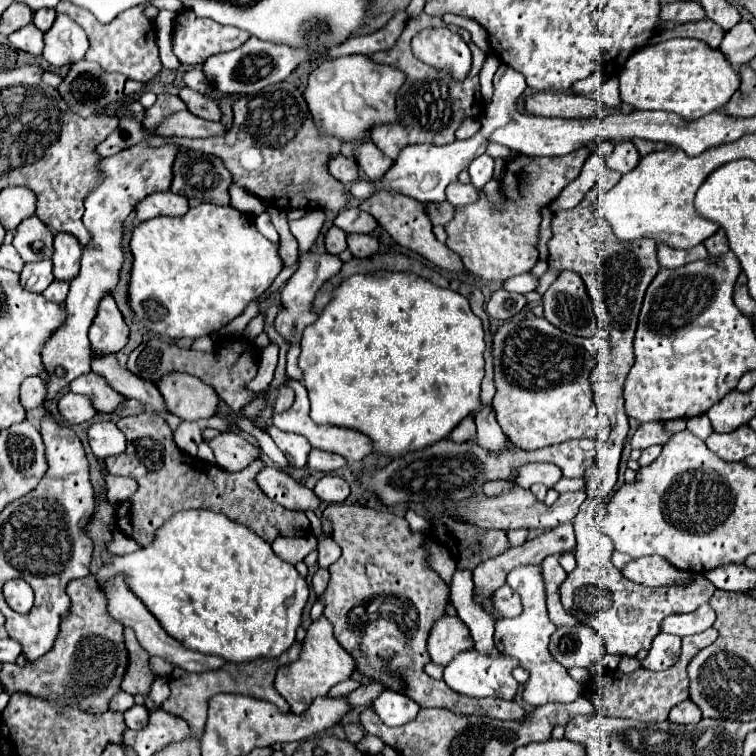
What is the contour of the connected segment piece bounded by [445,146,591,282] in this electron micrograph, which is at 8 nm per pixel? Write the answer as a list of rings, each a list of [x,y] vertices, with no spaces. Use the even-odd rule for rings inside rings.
[[[489,146],[487,154],[503,158],[505,172],[499,180],[499,194],[503,196],[501,208],[493,208],[485,192],[479,190],[479,200],[473,204],[457,206],[455,216],[445,224],[447,246],[461,256],[463,268],[469,274],[475,274],[489,282],[505,282],[507,278],[529,272],[539,260],[537,240],[541,224],[541,208],[551,204],[559,192],[573,182],[585,160],[589,158],[589,148],[573,150],[573,154],[553,156],[553,158],[535,158],[535,156],[513,156],[505,146]]]

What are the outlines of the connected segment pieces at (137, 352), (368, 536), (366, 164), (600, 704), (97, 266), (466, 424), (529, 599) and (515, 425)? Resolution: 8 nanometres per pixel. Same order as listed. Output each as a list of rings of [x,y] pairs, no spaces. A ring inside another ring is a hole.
[[[233,336],[219,338],[215,342],[213,354],[185,350],[185,348],[179,348],[179,346],[171,344],[171,342],[151,338],[149,342],[139,344],[131,352],[129,362],[127,362],[129,372],[133,372],[135,376],[139,376],[143,380],[149,380],[153,384],[157,384],[165,374],[171,374],[171,372],[193,374],[193,376],[201,378],[203,382],[209,382],[217,390],[221,400],[233,412],[241,412],[243,406],[247,406],[249,402],[253,402],[257,398],[257,394],[247,388],[247,382],[251,382],[255,378],[257,368],[259,368],[259,348],[253,342],[249,342],[247,338],[243,338],[243,336],[239,336],[239,338],[233,338]]]
[[[329,504],[323,510],[323,518],[327,518],[333,526],[331,538],[341,546],[341,558],[329,566],[329,586],[319,596],[325,604],[325,616],[333,624],[333,634],[337,642],[353,656],[357,672],[367,676],[373,682],[381,682],[387,690],[405,694],[413,698],[421,708],[447,708],[457,714],[477,714],[489,716],[497,720],[521,720],[525,718],[525,710],[501,698],[469,698],[453,692],[443,680],[433,680],[425,674],[425,664],[429,662],[427,654],[427,636],[433,628],[437,616],[445,612],[449,602],[449,586],[441,580],[437,572],[427,566],[427,552],[423,550],[423,534],[413,534],[405,518],[395,516],[391,512],[377,512],[365,506],[345,506],[345,504]]]
[[[365,140],[361,142],[355,152],[353,152],[357,164],[363,168],[363,172],[371,178],[371,182],[379,184],[381,182],[381,176],[385,174],[385,170],[389,170],[389,166],[393,164],[391,158],[385,158],[385,154],[371,142],[371,140]]]
[[[707,628],[701,634],[685,636],[683,638],[683,652],[679,662],[665,670],[665,672],[653,672],[647,668],[639,668],[631,674],[623,674],[619,670],[609,674],[609,680],[599,688],[599,678],[593,680],[593,688],[589,694],[589,700],[595,706],[595,712],[601,716],[623,716],[623,718],[633,718],[633,720],[643,720],[643,722],[663,722],[669,716],[669,710],[689,698],[689,678],[687,678],[687,666],[691,658],[703,650],[705,646],[713,644],[717,640],[717,630]]]
[[[137,144],[133,148],[121,150],[119,154],[111,158],[103,158],[97,168],[103,174],[103,180],[89,192],[85,198],[85,214],[83,222],[93,234],[91,244],[83,248],[81,258],[81,272],[77,278],[71,280],[69,294],[65,298],[65,310],[67,320],[61,324],[45,342],[41,350],[43,366],[47,372],[47,398],[45,402],[53,400],[65,386],[69,386],[77,376],[91,372],[91,348],[89,348],[89,326],[93,324],[93,318],[97,314],[97,306],[103,296],[113,294],[119,282],[119,272],[123,268],[125,256],[123,256],[123,222],[125,218],[135,210],[135,204],[141,202],[145,196],[155,192],[167,192],[173,180],[173,158],[177,154],[179,146],[165,144],[159,148],[149,148],[147,144]],[[55,368],[61,368],[63,374],[59,376]]]
[[[465,418],[459,422],[459,426],[447,436],[453,442],[463,442],[463,440],[475,440],[475,422],[473,418]]]
[[[519,566],[509,572],[507,584],[521,594],[523,600],[523,612],[517,618],[511,620],[499,620],[495,622],[495,646],[499,652],[509,654],[521,662],[525,670],[529,670],[529,680],[523,690],[523,700],[531,706],[543,706],[547,702],[573,702],[581,696],[581,684],[573,680],[567,670],[555,662],[555,658],[549,654],[547,644],[549,636],[555,630],[555,624],[547,616],[545,608],[545,584],[541,576],[541,566]]]
[[[525,318],[521,322],[505,322],[493,334],[493,370],[495,370],[495,396],[493,412],[509,436],[509,440],[523,450],[537,450],[553,444],[561,444],[573,438],[595,438],[599,432],[599,420],[591,408],[591,400],[583,400],[583,388],[589,388],[589,374],[597,362],[603,362],[611,346],[605,338],[579,338],[557,330],[545,318]]]

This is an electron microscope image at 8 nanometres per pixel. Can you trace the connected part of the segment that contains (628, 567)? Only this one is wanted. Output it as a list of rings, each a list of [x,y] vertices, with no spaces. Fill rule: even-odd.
[[[643,556],[637,560],[631,560],[621,568],[621,574],[637,584],[643,586],[687,586],[689,574],[679,572],[677,568],[669,566],[663,558],[657,556]]]

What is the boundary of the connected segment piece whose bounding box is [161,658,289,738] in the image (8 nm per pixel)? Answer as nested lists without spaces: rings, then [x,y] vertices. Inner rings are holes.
[[[261,658],[257,662],[247,662],[247,664],[227,664],[221,670],[211,670],[211,672],[205,672],[205,674],[189,674],[187,670],[175,668],[171,672],[171,676],[167,678],[169,688],[171,688],[171,696],[163,702],[161,708],[165,708],[167,712],[171,712],[175,716],[181,716],[189,724],[195,738],[197,738],[197,734],[203,734],[203,724],[207,720],[207,700],[215,694],[221,694],[221,692],[249,694],[253,698],[273,702],[281,712],[289,712],[289,704],[285,702],[285,698],[273,688],[277,666],[279,666],[277,658],[273,658],[273,660]]]

